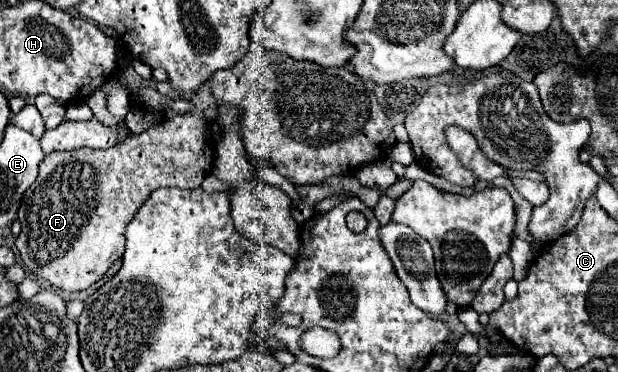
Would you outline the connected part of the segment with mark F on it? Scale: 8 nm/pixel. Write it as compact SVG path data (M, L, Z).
M188 113L188 115L176 115L174 119L166 119L162 123L162 127L156 127L156 129L146 129L144 133L140 135L130 135L124 143L112 147L112 149L74 149L74 151L58 151L58 153L52 153L52 155L46 155L40 163L40 175L38 179L28 187L28 191L24 193L24 199L22 199L22 205L20 205L20 211L18 211L18 221L22 223L22 233L16 237L16 247L22 255L22 261L24 265L36 273L36 277L40 279L46 279L52 287L56 289L62 289L62 291L84 291L88 289L92 283L96 283L108 269L110 265L120 259L124 255L124 229L126 225L132 221L132 217L136 215L136 211L144 205L144 201L150 197L152 191L156 191L158 187L180 187L180 189L196 189L200 187L202 179L210 173L212 169L212 161L214 161L214 149L212 149L212 143L204 131L206 127L206 121L204 117L200 115L194 115L194 113Z

